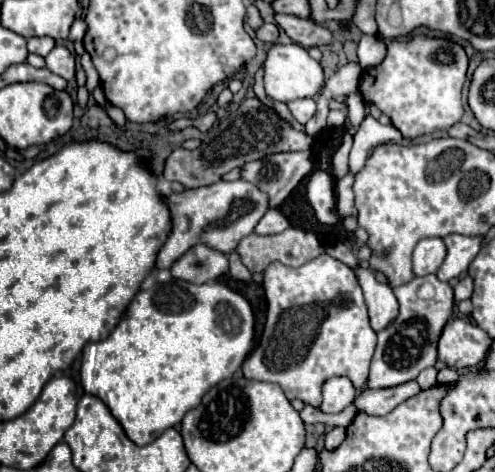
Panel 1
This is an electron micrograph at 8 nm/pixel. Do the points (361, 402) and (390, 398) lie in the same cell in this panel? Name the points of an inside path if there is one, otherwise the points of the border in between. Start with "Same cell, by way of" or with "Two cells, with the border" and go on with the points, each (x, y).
Same cell, by way of (377, 402)

